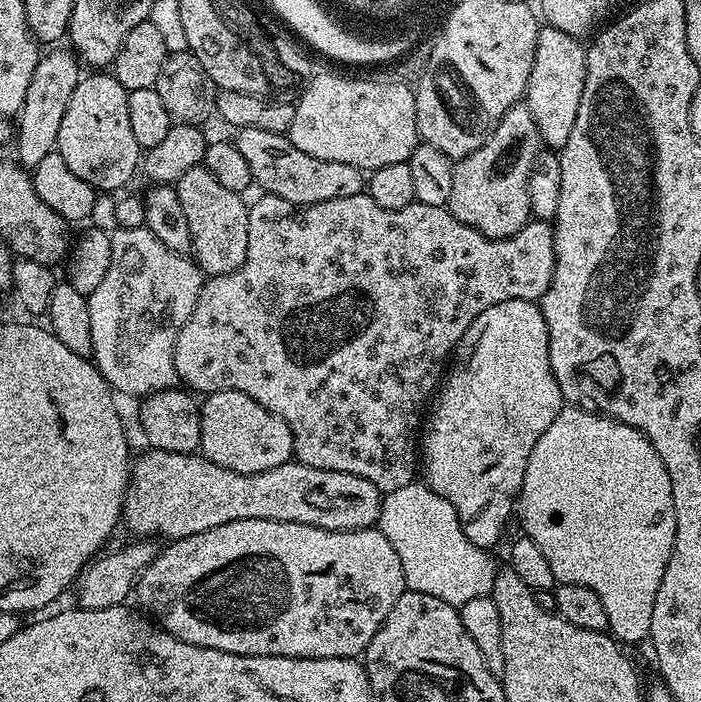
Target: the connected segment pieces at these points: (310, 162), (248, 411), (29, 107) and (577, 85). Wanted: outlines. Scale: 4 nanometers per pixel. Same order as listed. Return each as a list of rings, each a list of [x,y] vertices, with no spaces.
[[[242,128],[235,133],[234,143],[250,166],[255,187],[260,187],[269,196],[286,198],[286,202],[303,206],[330,202],[334,198],[359,196],[365,191],[366,176],[361,169],[346,166],[346,162],[314,158],[298,150],[298,146],[294,146],[294,142],[290,142],[283,132]]]
[[[238,390],[209,392],[200,404],[199,455],[238,474],[274,470],[293,459],[290,426],[278,414],[266,410],[250,394]]]
[[[56,50],[45,51],[39,57],[33,78],[26,89],[24,104],[14,124],[14,149],[16,148],[17,156],[15,159],[28,170],[36,168],[38,162],[42,162],[42,158],[46,158],[46,154],[56,148],[58,126],[62,126],[62,114],[66,114],[70,94],[74,94],[82,78],[82,64],[77,53],[71,50],[52,51]]]
[[[541,27],[534,50],[534,66],[528,79],[526,103],[545,149],[559,150],[566,146],[566,138],[570,138],[570,130],[574,130],[574,118],[578,118],[578,102],[582,102],[585,82],[585,45],[562,30]]]

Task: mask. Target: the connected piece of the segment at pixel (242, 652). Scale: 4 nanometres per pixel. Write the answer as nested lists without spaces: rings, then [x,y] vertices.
[[[239,520],[238,522],[226,522],[222,526],[214,526],[214,530],[206,530],[202,534],[190,534],[181,540],[171,541],[167,545],[168,549],[157,551],[154,562],[150,562],[150,566],[146,566],[146,570],[140,575],[136,581],[134,589],[134,600],[141,604],[139,607],[159,627],[169,632],[174,638],[178,638],[182,642],[190,642],[194,646],[202,646],[203,648],[213,648],[214,650],[222,650],[230,654],[238,654],[239,656],[293,656],[294,658],[310,658],[317,660],[318,658],[356,658],[359,657],[368,648],[370,638],[374,638],[374,634],[378,634],[378,630],[382,626],[382,622],[386,622],[386,614],[390,614],[390,610],[394,610],[394,602],[398,602],[398,598],[406,590],[404,583],[404,575],[402,574],[402,562],[398,562],[398,554],[394,554],[394,546],[390,546],[390,542],[379,530],[379,527],[359,528],[353,532],[335,532],[334,530],[326,530],[325,528],[315,528],[314,526],[306,526],[298,522],[278,522],[277,520]]]

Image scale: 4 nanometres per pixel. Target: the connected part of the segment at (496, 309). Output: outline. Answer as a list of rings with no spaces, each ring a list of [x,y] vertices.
[[[531,300],[498,302],[490,306],[490,310],[482,310],[482,314],[470,322],[466,334],[462,334],[456,345],[446,379],[439,385],[422,424],[422,480],[434,494],[454,506],[464,536],[474,542],[474,546],[491,549],[491,544],[502,536],[520,495],[530,450],[534,450],[534,442],[542,438],[546,426],[558,418],[565,404],[550,366],[548,331],[539,303]]]

